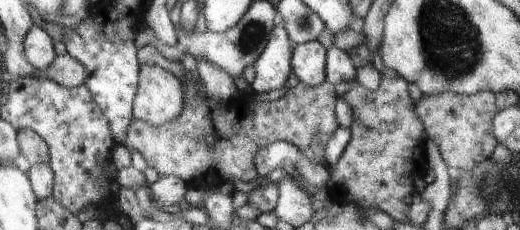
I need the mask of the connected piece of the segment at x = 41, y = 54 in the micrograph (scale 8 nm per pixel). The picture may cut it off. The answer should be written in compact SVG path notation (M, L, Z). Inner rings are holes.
M35 25L31 28L25 46L29 62L39 71L45 72L56 63L55 41L42 27Z

